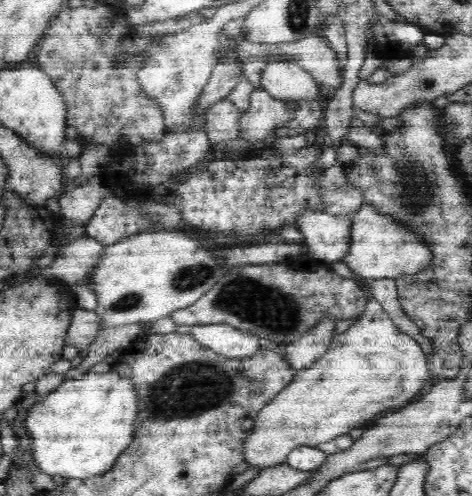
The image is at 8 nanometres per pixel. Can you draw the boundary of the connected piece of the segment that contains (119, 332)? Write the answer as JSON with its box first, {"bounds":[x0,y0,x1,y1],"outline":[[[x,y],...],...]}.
{"bounds":[64,323,143,380],"outline":[[[140,323],[125,324],[124,326],[101,326],[98,336],[89,344],[84,351],[83,360],[76,369],[64,372],[64,380],[72,380],[80,377],[84,372],[106,359],[109,355],[116,354],[122,348],[127,347],[131,341],[143,337]]]}

